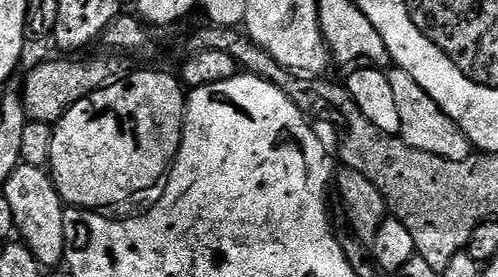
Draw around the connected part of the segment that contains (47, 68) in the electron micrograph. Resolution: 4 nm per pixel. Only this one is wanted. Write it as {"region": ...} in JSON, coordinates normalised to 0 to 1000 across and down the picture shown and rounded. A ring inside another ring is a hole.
{"region":[[[231,188],[199,195],[193,209],[175,209],[169,224],[133,224],[118,209],[112,224],[86,224],[70,238],[54,267],[54,300],[42,310],[46,343],[46,386],[54,394],[54,422],[66,440],[118,437],[163,361],[171,361],[187,332],[221,310],[225,296],[253,282],[259,264],[253,206]]]}

